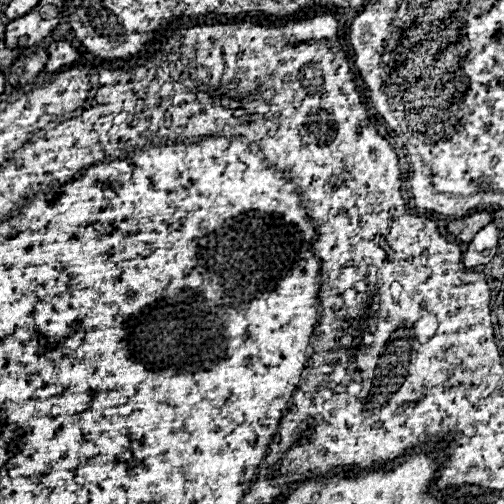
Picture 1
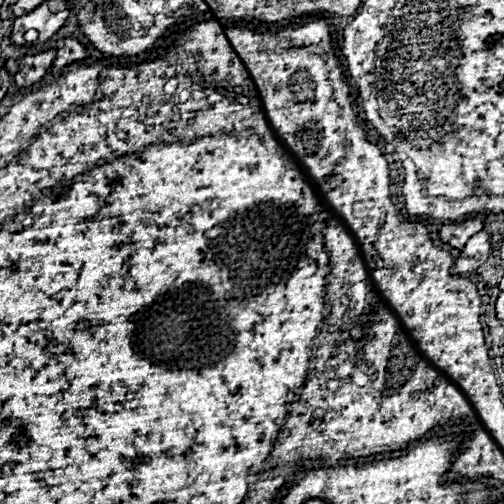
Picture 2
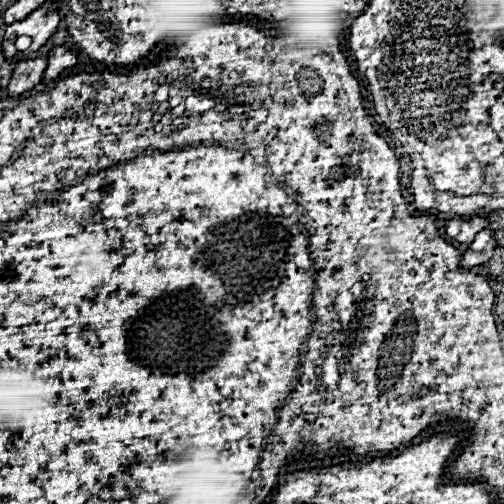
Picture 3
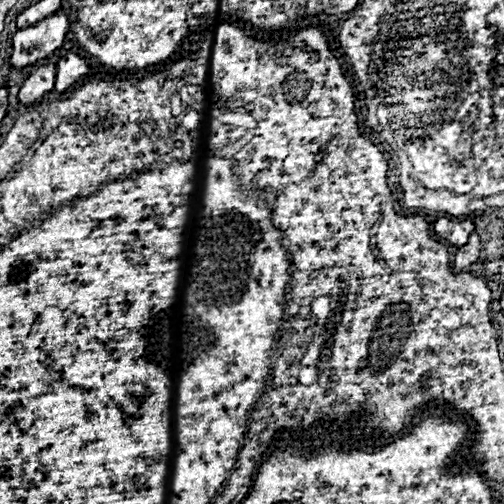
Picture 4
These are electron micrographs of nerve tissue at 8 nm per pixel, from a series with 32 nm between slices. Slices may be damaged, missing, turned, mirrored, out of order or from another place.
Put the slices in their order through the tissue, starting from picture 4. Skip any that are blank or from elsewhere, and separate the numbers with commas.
4, 3, 2, 1

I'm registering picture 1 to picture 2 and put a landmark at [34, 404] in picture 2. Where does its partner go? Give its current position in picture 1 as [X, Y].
[30, 407]

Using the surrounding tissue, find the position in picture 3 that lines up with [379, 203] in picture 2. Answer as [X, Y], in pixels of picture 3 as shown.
[390, 196]

